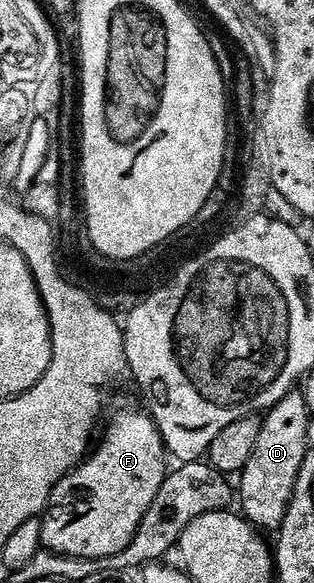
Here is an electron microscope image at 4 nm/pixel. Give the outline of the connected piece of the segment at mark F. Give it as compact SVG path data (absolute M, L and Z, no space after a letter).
M124 405L114 410L108 417L108 426L100 442L98 437L84 460L53 485L52 494L40 517L40 544L43 548L75 557L99 557L103 553L122 551L122 547L130 543L146 507L150 507L154 495L158 495L158 487L162 487L166 472L166 450L160 437L160 428L152 422L151 413L140 409Z

